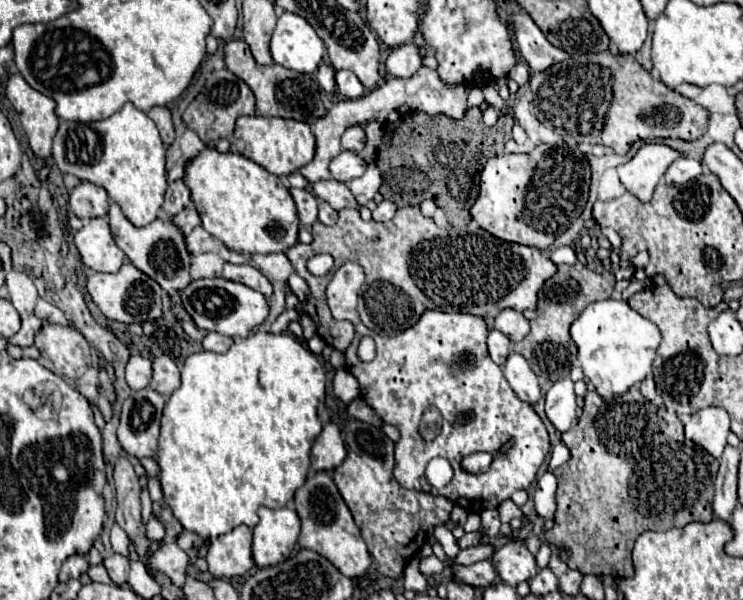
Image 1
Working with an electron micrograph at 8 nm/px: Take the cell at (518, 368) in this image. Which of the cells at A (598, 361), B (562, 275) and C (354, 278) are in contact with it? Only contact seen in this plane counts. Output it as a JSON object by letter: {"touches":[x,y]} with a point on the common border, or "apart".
{"A":"apart","B":{"touches":[527,362]},"C":{"touches":[513,390]}}

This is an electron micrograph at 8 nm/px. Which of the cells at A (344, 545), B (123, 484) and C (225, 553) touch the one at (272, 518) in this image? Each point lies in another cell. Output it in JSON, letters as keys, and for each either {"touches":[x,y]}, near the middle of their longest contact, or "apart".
{"A":{"touches":[300,524]},"B":"apart","C":{"touches":[251,549]}}

